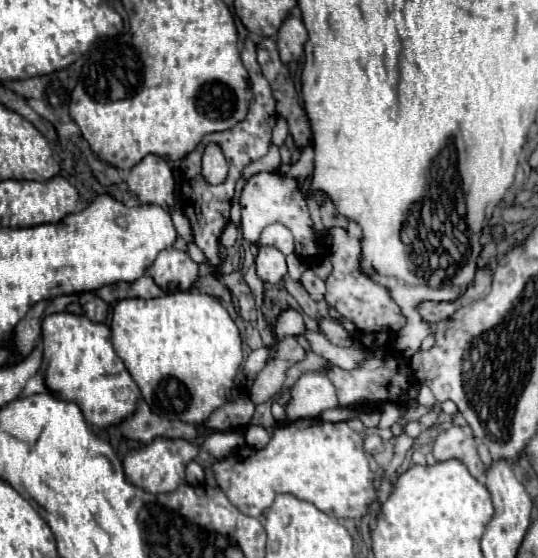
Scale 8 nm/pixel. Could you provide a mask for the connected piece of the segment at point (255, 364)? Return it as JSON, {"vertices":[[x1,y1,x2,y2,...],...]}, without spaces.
{"vertices":[[262,347,254,353,248,355,246,359,246,365,244,365,244,375,246,375,246,383,252,383,252,379,256,377,256,373,266,365,266,359,268,359,268,347]]}

